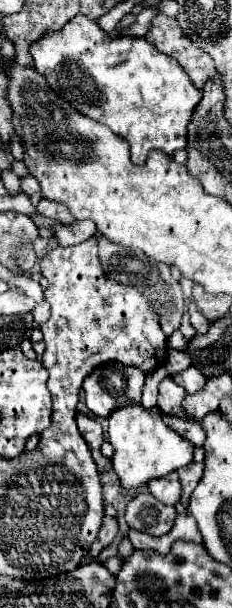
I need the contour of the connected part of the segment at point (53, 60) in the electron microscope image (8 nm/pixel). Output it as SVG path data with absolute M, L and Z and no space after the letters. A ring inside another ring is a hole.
M76 17L64 25L60 33L48 33L32 45L30 49L34 57L34 69L46 77L48 85L54 93L66 99L74 109L90 119L106 125L118 137L130 143L132 161L136 165L144 165L146 157L152 149L160 149L164 153L174 153L178 149L186 149L188 145L188 123L196 105L202 99L202 93L194 89L190 77L184 73L180 63L156 47L152 47L146 39L138 37L108 37L96 21L88 17Z

